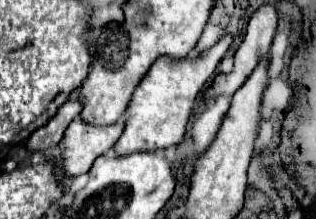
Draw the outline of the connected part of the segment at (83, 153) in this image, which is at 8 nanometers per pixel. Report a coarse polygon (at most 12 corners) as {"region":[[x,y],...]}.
{"region":[[76,117],[64,137],[64,171],[88,173],[124,125]]}

